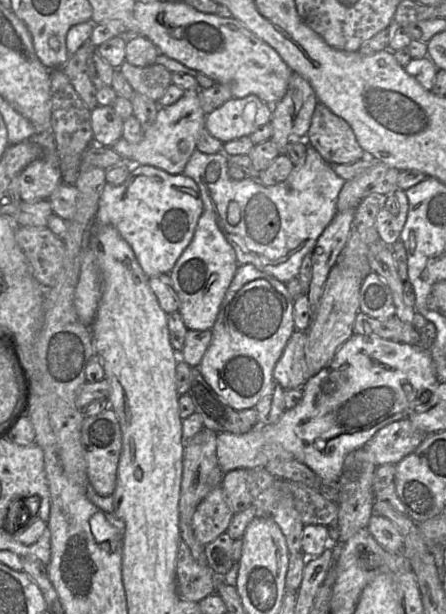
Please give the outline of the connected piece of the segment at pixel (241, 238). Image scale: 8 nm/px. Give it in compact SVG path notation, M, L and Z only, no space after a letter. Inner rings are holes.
M305 143L307 150L304 162L295 165L283 182L271 186L248 177L232 179L228 174L228 156L223 152L205 154L195 149L182 172L198 185L204 210L214 215L219 229L234 248L238 263L253 264L284 283L298 277L304 256L313 252L317 239L336 215L338 195L346 182L312 146Z

